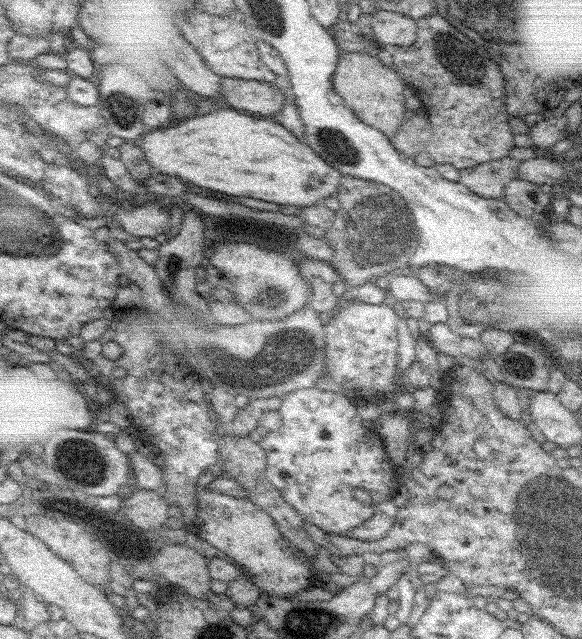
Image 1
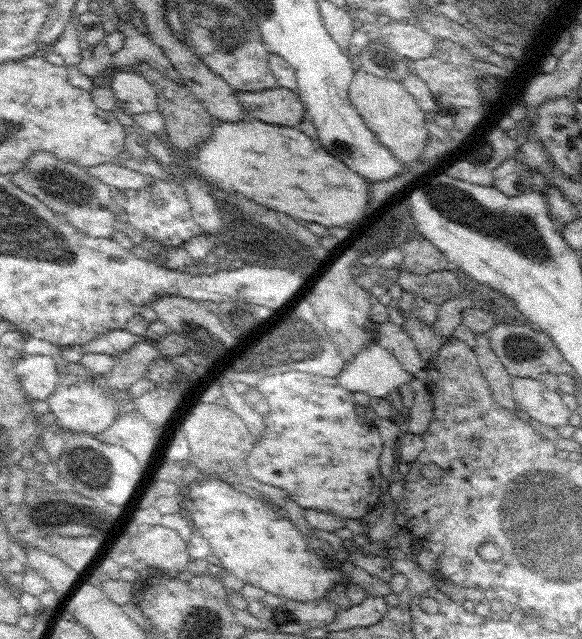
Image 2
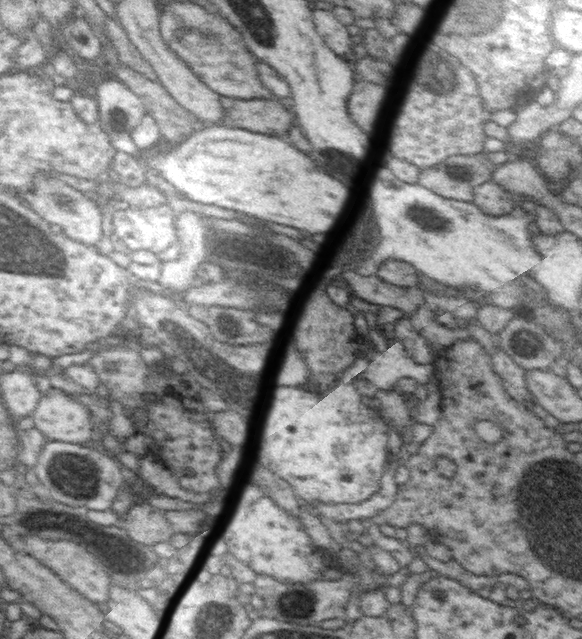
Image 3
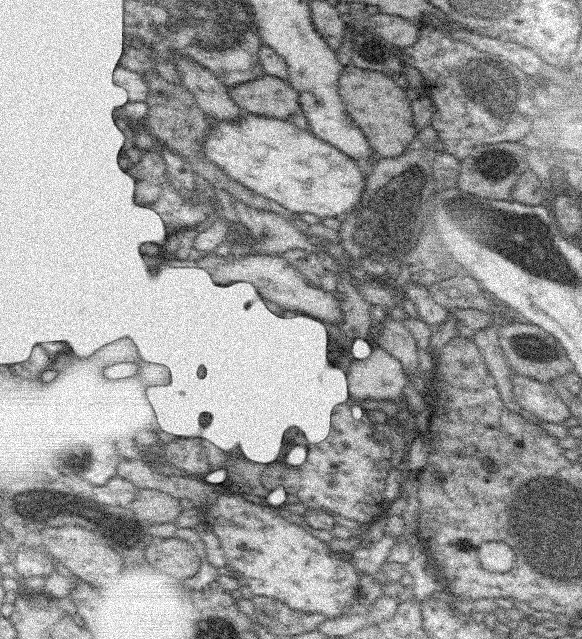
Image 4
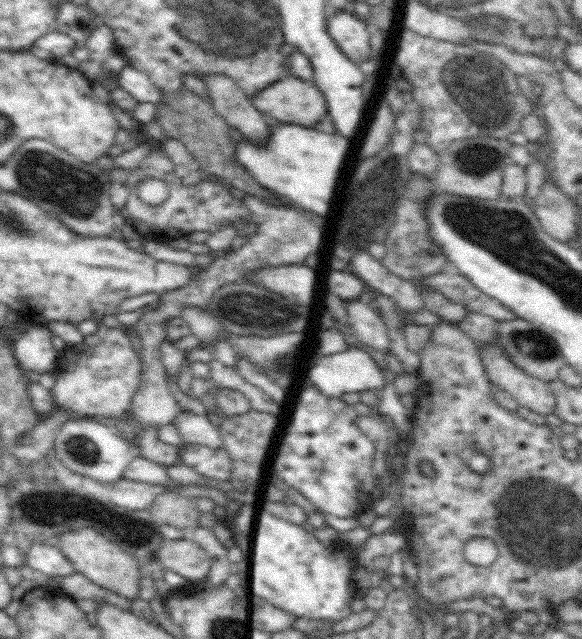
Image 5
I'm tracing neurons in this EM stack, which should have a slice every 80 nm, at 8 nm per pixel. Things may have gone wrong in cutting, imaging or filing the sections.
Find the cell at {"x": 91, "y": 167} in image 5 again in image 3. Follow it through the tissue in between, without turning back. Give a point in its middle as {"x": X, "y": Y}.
{"x": 80, "y": 217}

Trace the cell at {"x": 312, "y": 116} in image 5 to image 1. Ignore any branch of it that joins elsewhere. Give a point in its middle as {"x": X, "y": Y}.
{"x": 253, "y": 97}

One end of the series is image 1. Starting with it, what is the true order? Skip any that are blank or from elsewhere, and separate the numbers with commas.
1, 3, 2, 4, 5

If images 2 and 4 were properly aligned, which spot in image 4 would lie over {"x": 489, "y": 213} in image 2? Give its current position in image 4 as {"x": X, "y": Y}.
{"x": 501, "y": 223}

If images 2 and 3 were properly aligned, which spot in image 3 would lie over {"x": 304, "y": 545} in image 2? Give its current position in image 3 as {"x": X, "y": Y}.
{"x": 308, "y": 531}

